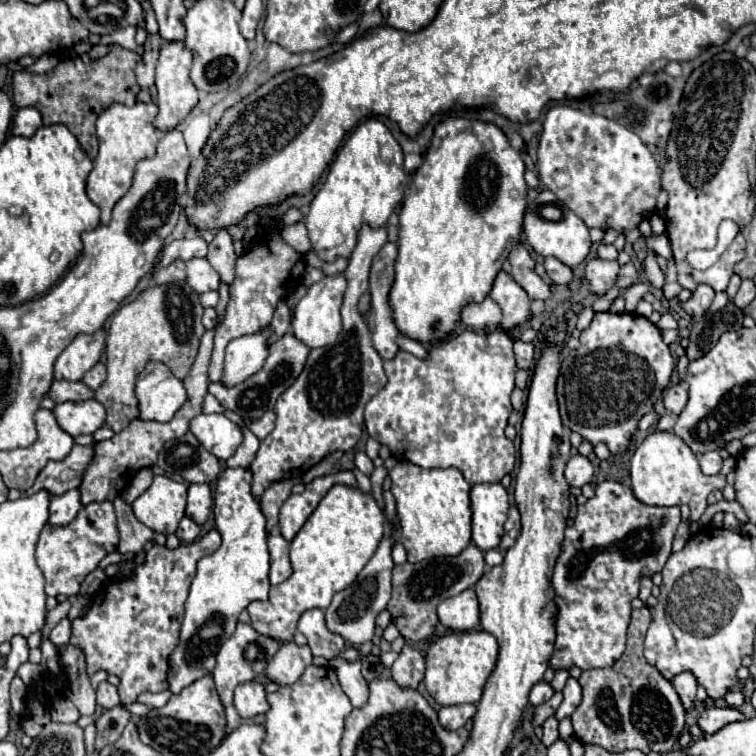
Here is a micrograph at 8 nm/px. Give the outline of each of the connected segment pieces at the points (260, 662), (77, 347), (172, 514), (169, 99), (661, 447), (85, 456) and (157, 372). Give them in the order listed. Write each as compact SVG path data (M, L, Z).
M238 623L234 635L230 639L226 639L218 651L218 657L216 657L216 667L212 671L212 677L214 677L214 683L216 683L216 691L220 695L220 701L224 707L232 705L232 693L234 693L234 687L244 683L244 681L252 681L256 679L268 665L268 661L276 655L280 643L270 639L270 637L264 637L260 633L256 633L250 625L242 625Z
M102 329L92 335L78 335L56 359L54 379L80 381L84 373L100 361L100 353L104 349L104 337L106 333Z
M156 475L152 485L132 503L134 515L156 533L176 533L186 507L186 485Z
M166 43L160 47L160 57L156 63L156 87L158 87L158 115L154 119L154 127L160 131L174 129L180 121L188 117L188 113L198 103L198 89L194 89L194 83L190 81L190 65L192 65L192 53L186 49L184 43Z
M656 431L656 433L650 433L640 443L640 447L636 449L630 461L630 487L634 497L644 505L684 505L684 503L690 505L691 523L688 531L693 535L699 530L696 522L708 507L706 503L708 493L716 489L723 490L727 484L726 477L735 466L736 459L730 457L724 460L719 477L708 477L700 471L696 455L680 437L676 437L670 431Z
M74 445L66 459L62 461L50 461L40 475L36 477L34 485L26 491L26 495L34 495L48 487L50 495L62 495L70 489L76 489L82 481L82 473L88 467L92 459L92 445L82 447Z
M150 361L138 375L136 397L142 421L168 423L186 403L186 389L164 363Z

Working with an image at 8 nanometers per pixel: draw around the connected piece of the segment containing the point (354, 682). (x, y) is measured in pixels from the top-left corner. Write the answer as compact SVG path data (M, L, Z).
M336 657L330 661L330 665L336 669L342 691L348 695L352 707L366 705L366 697L370 695L370 691L368 691L368 681L360 673L360 661L348 663L342 657Z

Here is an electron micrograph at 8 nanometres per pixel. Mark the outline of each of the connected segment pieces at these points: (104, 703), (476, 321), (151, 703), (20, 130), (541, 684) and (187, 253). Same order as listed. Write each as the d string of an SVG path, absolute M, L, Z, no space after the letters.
M108 681L100 683L98 691L96 691L96 697L98 697L98 705L102 709L112 709L116 705L120 705L120 697L118 697L118 689L114 685L110 685Z
M486 297L482 303L470 303L462 309L462 323L474 329L484 329L484 327L498 327L502 321L502 311L498 303L490 297Z
M170 689L160 691L160 693L144 692L138 697L138 701L146 703L149 709L160 708L162 705L166 705L168 699L170 699Z
M18 109L12 119L12 135L32 137L34 131L42 127L42 117L38 109Z
M538 681L538 683L532 687L532 691L530 691L530 703L532 703L532 705L540 705L540 703L548 701L552 695L554 695L552 685L546 683L546 681Z
M188 235L184 239L172 241L162 249L162 259L156 263L154 273L158 273L162 265L170 265L170 261L176 261L176 259L190 261L194 257L206 257L206 253L208 253L208 245L200 235Z

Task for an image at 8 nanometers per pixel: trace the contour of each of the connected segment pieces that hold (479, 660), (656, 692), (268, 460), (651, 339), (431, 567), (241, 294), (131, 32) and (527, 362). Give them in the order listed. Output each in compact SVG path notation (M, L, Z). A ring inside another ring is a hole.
M486 631L444 635L436 639L426 651L426 679L424 679L426 689L434 697L434 701L442 707L478 703L482 697L484 683L496 667L496 657L498 657L498 643L494 635Z
M648 607L632 611L628 625L626 655L608 669L582 671L582 703L572 713L574 735L584 745L600 745L610 753L622 753L626 749L640 749L642 753L658 751L668 753L676 747L678 737L684 729L686 709L674 689L674 685L658 673L658 669L644 663L644 659L634 659L630 653L642 653L642 641L650 625Z
M364 225L358 233L358 243L348 259L344 277L348 289L342 303L342 333L332 345L312 349L304 371L298 379L278 397L274 405L276 427L260 443L256 459L250 465L254 475L252 493L260 499L264 487L272 481L294 479L304 475L312 465L320 463L328 453L342 449L352 449L364 429L364 407L366 403L386 385L386 375L382 367L382 357L372 347L370 331L364 317L358 313L356 305L360 295L368 289L368 271L372 257L386 243L386 229L370 229ZM346 373L348 373L348 393L346 393Z
M596 313L580 335L580 347L568 351L558 375L558 405L562 423L592 445L606 443L612 453L622 453L644 413L660 399L676 361L662 341L660 329L638 313Z
M468 545L456 557L436 557L420 563L406 561L404 565L396 565L392 571L392 599L388 603L388 611L400 635L406 641L430 639L438 625L438 617L436 617L438 603L474 587L474 583L482 577L484 567L486 567L484 553L476 545Z
M272 233L270 241L266 245L252 245L242 257L236 261L236 279L230 285L230 301L226 307L226 315L222 323L216 327L214 335L214 349L208 369L210 381L220 381L224 371L224 349L226 345L242 337L246 333L256 333L258 329L266 327L272 321L272 313L276 309L278 299L284 299L288 293L288 281L300 279L304 271L304 259L300 253L296 253L292 247L288 247L280 235Z
M126 27L126 29L118 29L118 31L102 37L102 43L116 43L124 49L134 51L138 47L136 41L134 41L134 35L136 35L136 27Z
M516 341L514 343L514 355L516 355L518 369L530 369L534 363L534 345L524 343L524 341Z

